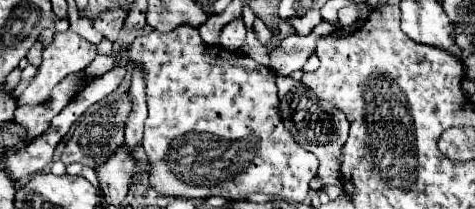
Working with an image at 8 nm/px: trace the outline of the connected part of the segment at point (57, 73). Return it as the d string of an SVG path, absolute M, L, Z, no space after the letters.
M56 31L54 37L52 37L52 43L48 47L44 47L44 53L42 53L42 63L36 71L36 77L30 81L30 85L24 89L24 93L18 97L18 107L20 105L36 105L36 103L42 103L44 99L50 97L50 91L56 83L60 83L66 75L70 73L78 73L78 71L84 71L92 59L96 57L96 45L88 43L84 37L76 35L74 31L66 31L66 33L60 33Z

